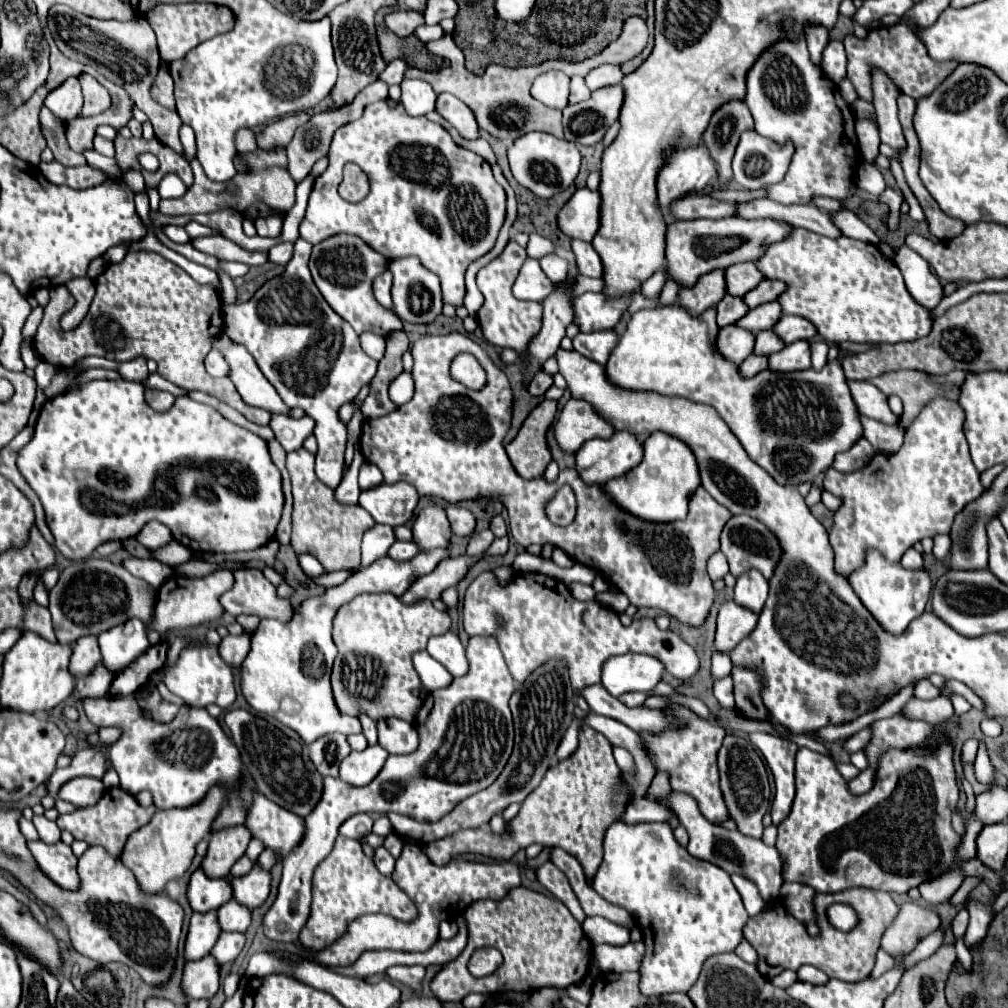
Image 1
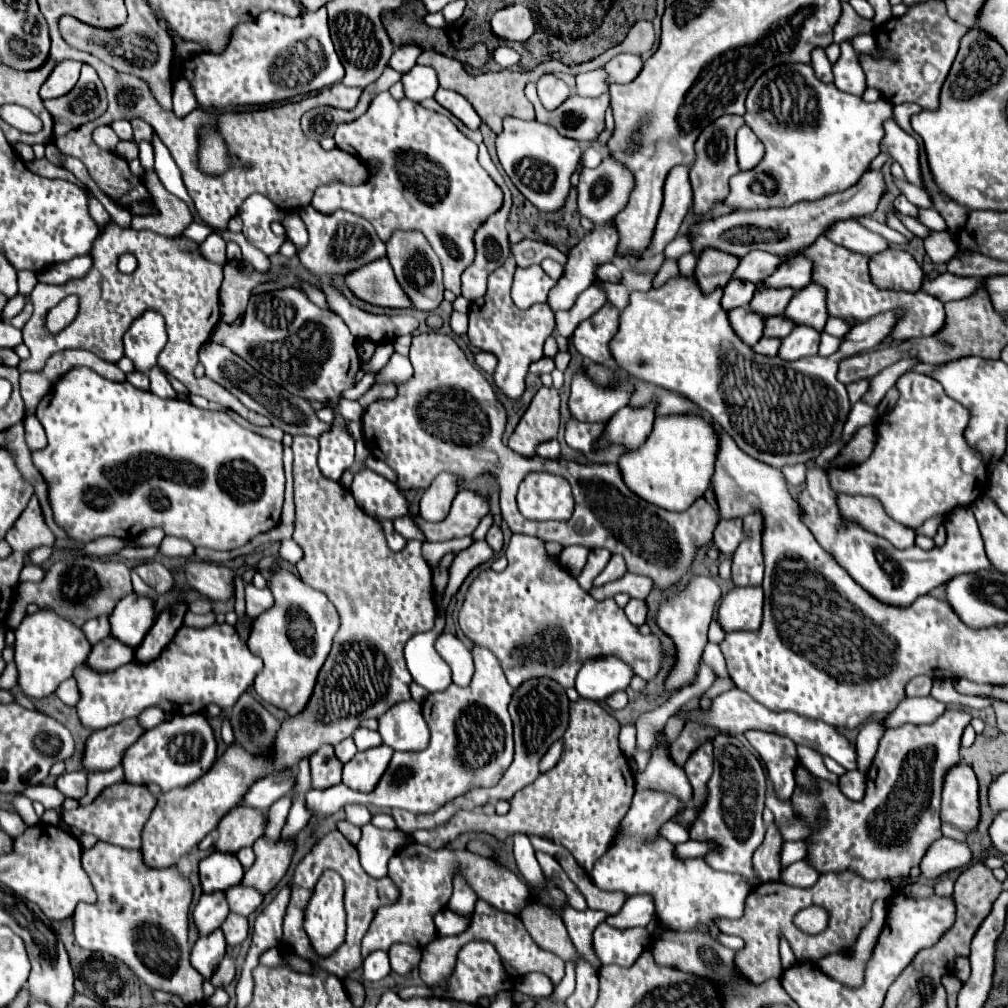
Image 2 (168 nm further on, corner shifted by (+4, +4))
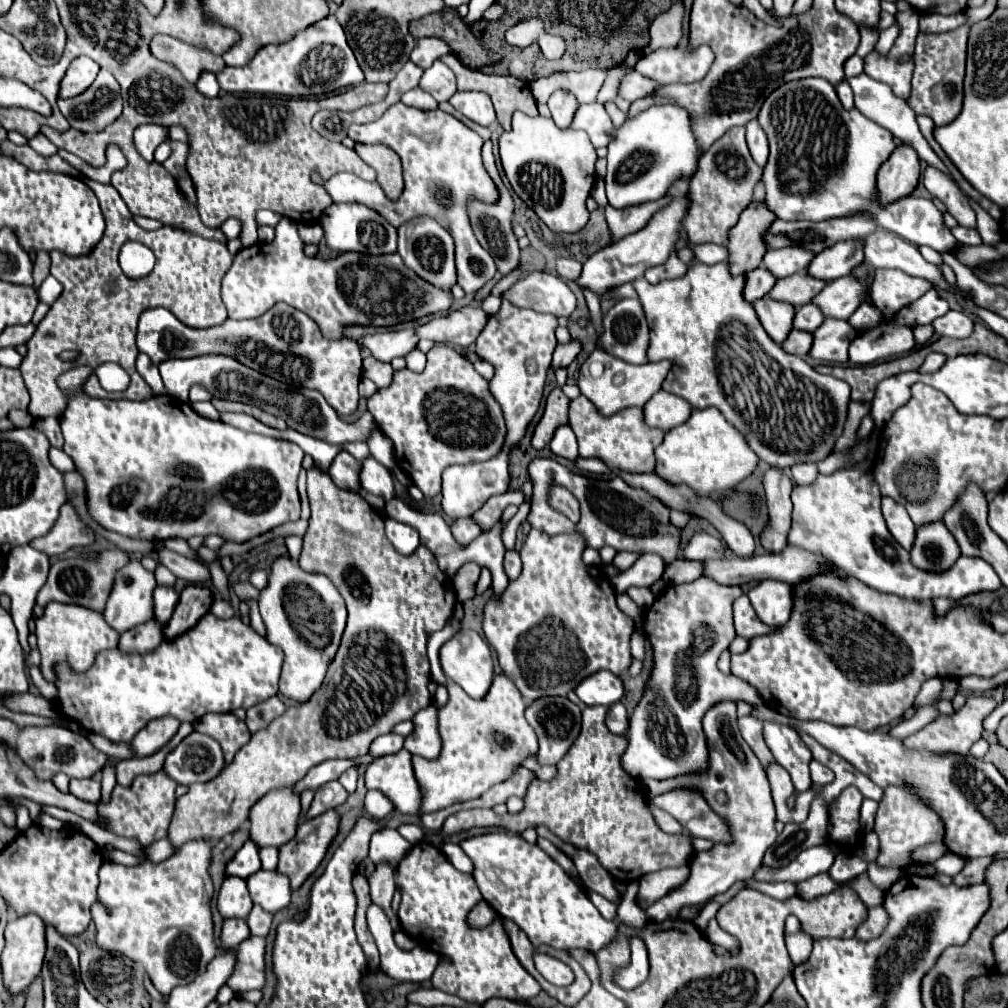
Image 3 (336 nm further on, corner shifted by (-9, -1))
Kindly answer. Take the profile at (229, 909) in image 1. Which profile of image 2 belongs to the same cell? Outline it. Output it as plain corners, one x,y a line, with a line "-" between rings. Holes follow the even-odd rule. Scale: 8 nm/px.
237,884
227,890
227,902
229,902
231,912
237,912
241,916
249,916
251,912
255,912
261,906
263,894
251,886

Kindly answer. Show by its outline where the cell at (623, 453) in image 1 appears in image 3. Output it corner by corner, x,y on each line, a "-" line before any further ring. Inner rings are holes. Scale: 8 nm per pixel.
658,391
658,395
654,395
654,399
650,399
650,403
646,403
644,407
644,423
666,433
684,423
690,417
690,411
692,407
690,403
686,403
686,399

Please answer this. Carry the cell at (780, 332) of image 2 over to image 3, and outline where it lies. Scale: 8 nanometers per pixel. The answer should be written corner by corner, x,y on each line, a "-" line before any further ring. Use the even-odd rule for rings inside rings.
808,303
808,305
800,307
800,309
796,309
792,327
798,329
798,331
808,331
808,333
812,333
822,321
824,321
824,317
822,317
822,313
818,311
818,307
814,307
814,303

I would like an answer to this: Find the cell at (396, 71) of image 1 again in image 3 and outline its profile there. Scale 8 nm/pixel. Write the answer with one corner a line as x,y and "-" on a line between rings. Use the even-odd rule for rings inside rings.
432,37
418,39
418,43
410,55
410,61
422,69
428,69
436,59
440,59
446,53
450,53
450,47
442,39
432,39

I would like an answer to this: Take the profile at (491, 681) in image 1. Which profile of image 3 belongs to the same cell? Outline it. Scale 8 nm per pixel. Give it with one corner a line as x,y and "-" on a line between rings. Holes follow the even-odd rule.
504,673
494,675
490,691
482,699
468,697
464,693
464,689
460,689
452,681
448,681
446,687
448,687
450,699
444,707
438,709
438,727
442,741
444,741
442,753
434,761
428,761
424,757
412,757
414,775
416,775
416,781
422,789
422,803
420,803
422,815
440,811
440,809
444,809
448,805
454,805
454,803
460,803
460,801
478,799
484,791
488,791
496,783
502,783
502,781
510,779
514,775
514,771
518,767
522,767
522,761
526,761
528,757
534,757
536,751
538,751
538,741
536,741
534,729
524,719
526,703
522,699
518,687
514,683
510,683
510,679

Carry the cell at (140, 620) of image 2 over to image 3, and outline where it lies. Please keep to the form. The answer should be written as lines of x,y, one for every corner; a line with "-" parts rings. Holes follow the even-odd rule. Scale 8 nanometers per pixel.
156,587
152,601
154,601
154,607
152,607
154,617
152,619
166,625
172,617
176,603
178,603
178,593
174,591
174,587

